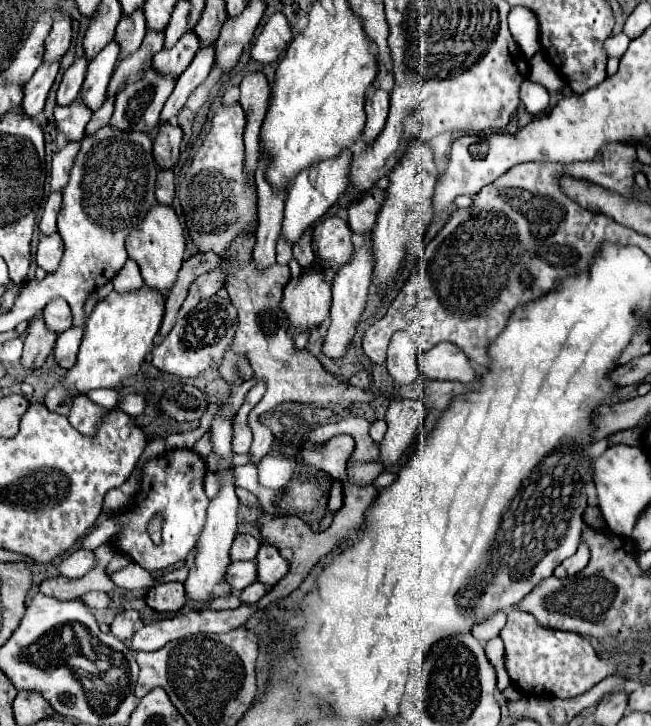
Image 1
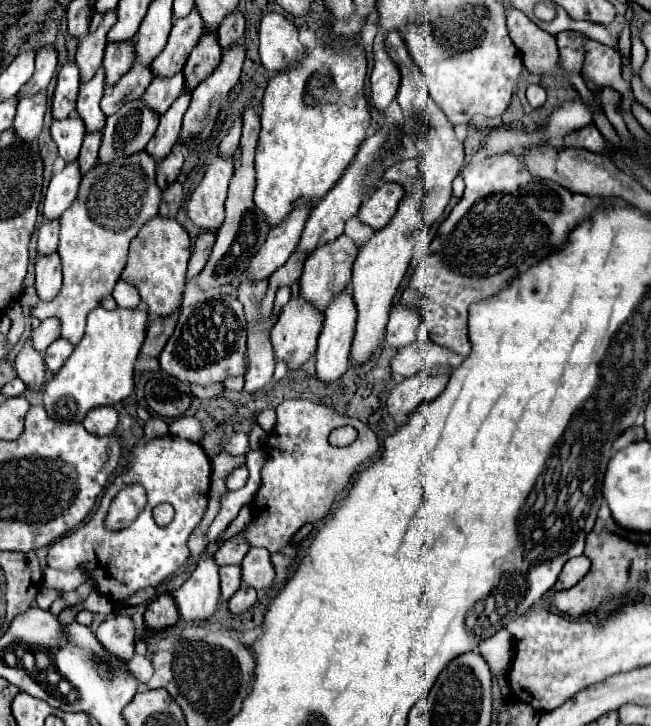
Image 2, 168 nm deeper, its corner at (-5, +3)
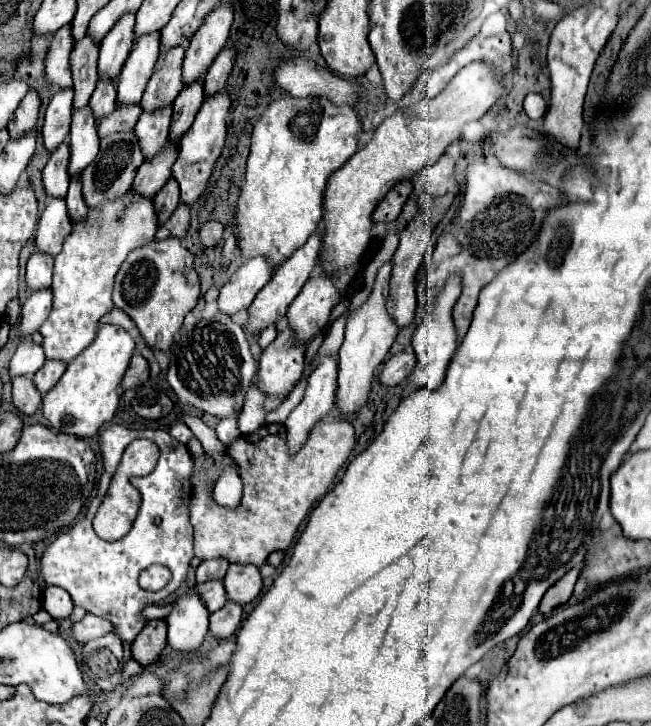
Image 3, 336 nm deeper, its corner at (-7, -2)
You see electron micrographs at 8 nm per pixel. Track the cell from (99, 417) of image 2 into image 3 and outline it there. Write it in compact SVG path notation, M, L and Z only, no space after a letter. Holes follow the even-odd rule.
M110 424L100 432L100 450L104 456L104 474L98 484L98 494L88 502L84 518L80 518L70 530L58 534L56 540L48 544L46 552L42 554L40 568L46 584L64 588L76 606L86 608L90 614L108 618L116 626L114 632L124 642L132 642L146 624L146 620L140 616L140 610L146 604L158 604L174 594L184 582L190 560L194 558L194 530L188 518L188 502L192 500L192 456L188 446L174 440L166 430L130 430L120 424ZM138 438L148 438L158 444L160 460L148 476L132 478L132 486L136 486L144 496L132 530L122 540L106 542L92 530L92 518L108 492L126 446ZM158 516L162 518L160 526L154 524L154 518ZM152 564L162 564L172 572L172 580L158 592L142 590L138 584L140 572Z

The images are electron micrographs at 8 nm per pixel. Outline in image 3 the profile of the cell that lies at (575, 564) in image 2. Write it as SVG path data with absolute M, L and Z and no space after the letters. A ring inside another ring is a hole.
M570 570L568 574L564 574L564 578L560 578L542 598L540 602L540 612L542 614L550 614L552 610L556 610L558 606L564 606L568 602L568 598L572 596L574 584L578 580L578 570Z

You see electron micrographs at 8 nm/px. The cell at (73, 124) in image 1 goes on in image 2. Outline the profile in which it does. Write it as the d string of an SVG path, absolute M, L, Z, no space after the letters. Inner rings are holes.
M74 113L74 117L68 117L66 121L54 121L50 131L52 131L52 139L58 145L58 155L66 163L74 161L80 153L80 145L84 139L84 129L82 123L78 121L78 115Z

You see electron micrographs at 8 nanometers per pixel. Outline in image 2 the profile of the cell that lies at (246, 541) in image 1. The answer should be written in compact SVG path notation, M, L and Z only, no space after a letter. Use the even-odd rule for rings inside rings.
M232 537L228 539L216 553L214 553L214 561L216 565L240 565L242 557L248 553L250 545L246 545L246 541L242 541L242 537Z

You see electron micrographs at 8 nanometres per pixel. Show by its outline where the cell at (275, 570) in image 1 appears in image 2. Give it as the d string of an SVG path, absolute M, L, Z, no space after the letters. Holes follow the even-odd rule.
M252 547L240 563L242 585L248 585L256 591L268 589L274 583L274 567L270 563L270 553L262 547Z

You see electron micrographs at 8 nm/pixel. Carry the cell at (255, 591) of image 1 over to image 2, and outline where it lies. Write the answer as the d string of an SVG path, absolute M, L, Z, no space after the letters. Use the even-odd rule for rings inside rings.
M244 585L230 597L228 601L228 609L230 609L230 615L232 617L238 617L242 615L248 607L252 607L256 603L256 591L254 589L246 589Z

